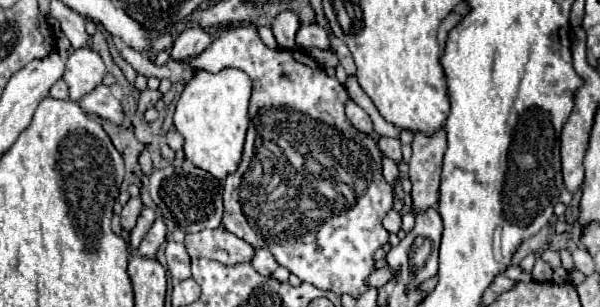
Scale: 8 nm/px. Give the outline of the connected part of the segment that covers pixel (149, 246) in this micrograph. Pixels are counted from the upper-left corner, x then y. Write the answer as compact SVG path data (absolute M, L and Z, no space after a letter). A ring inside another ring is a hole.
M157 219L153 223L153 227L149 229L149 233L145 235L145 239L141 241L141 245L137 249L137 255L141 255L141 257L155 257L157 249L165 241L165 233L167 233L167 229L165 229L163 219Z

